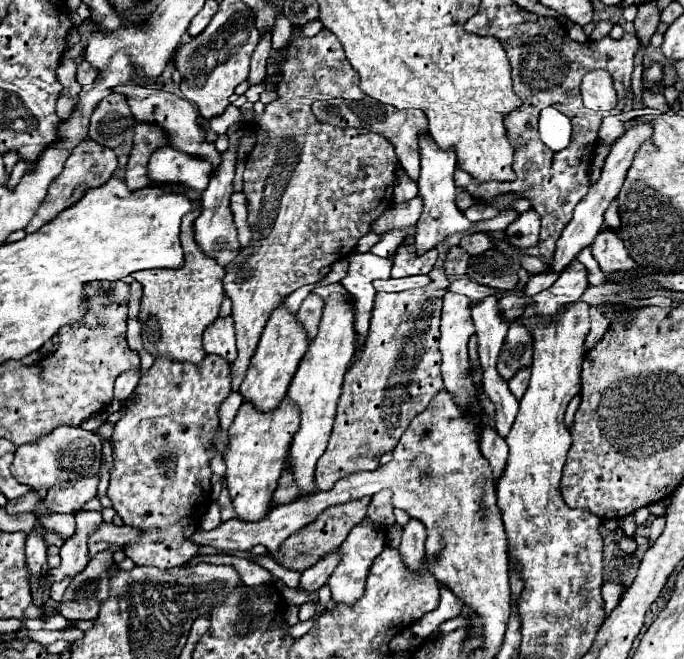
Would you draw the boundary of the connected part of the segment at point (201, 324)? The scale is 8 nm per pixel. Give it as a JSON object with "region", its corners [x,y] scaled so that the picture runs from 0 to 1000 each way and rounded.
{"region":[[[275,284],[272,290],[275,299],[289,308],[289,317],[275,323],[266,335],[269,405],[260,411],[199,411],[193,420],[211,439],[202,475],[211,530],[228,545],[246,542],[260,551],[287,554],[301,542],[301,533],[295,530],[295,505],[319,481],[319,469],[327,454],[327,408],[313,393],[301,390],[284,369],[281,338],[292,326],[292,293]]]}

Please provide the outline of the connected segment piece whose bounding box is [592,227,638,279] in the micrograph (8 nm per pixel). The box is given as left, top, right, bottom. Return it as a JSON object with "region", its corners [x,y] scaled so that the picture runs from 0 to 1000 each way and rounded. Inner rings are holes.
{"region":[[[883,344],[883,351],[877,351],[877,357],[871,357],[868,369],[865,369],[865,387],[874,396],[877,408],[886,414],[915,414],[915,423],[921,423],[924,417],[930,417],[933,402],[924,396],[924,390],[918,387],[904,351]]]}

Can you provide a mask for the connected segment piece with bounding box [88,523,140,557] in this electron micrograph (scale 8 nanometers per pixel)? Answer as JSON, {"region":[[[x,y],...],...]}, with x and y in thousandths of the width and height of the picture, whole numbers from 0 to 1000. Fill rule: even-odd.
{"region":[[[149,794],[146,803],[135,809],[129,818],[129,845],[137,845],[143,836],[152,836],[155,830],[181,830],[187,824],[196,824],[199,818],[205,818],[205,806],[199,806],[196,800],[170,800]]]}

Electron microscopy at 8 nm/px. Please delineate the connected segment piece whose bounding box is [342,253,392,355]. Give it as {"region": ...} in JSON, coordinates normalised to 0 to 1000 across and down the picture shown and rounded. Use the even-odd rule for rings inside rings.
{"region":[[[518,384],[509,393],[509,399],[512,399],[509,417],[500,423],[500,432],[515,448],[518,457],[518,496],[523,505],[520,539],[526,539],[526,533],[532,530],[532,514],[538,511],[538,490],[550,448],[544,426],[567,423],[573,396],[544,384]]]}

